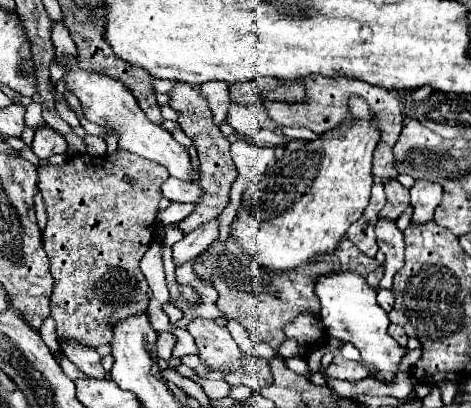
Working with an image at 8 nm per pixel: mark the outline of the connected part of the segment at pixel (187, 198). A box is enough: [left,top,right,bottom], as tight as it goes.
[162,176,202,202]

